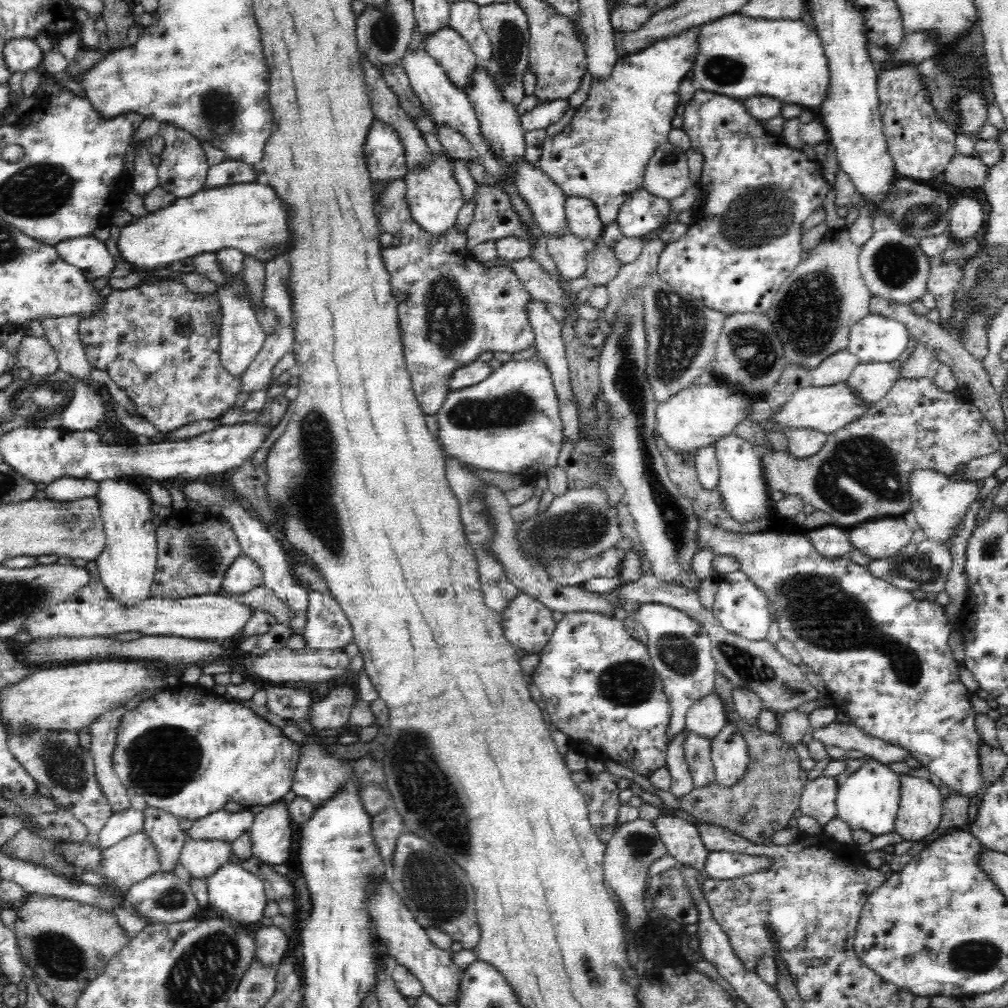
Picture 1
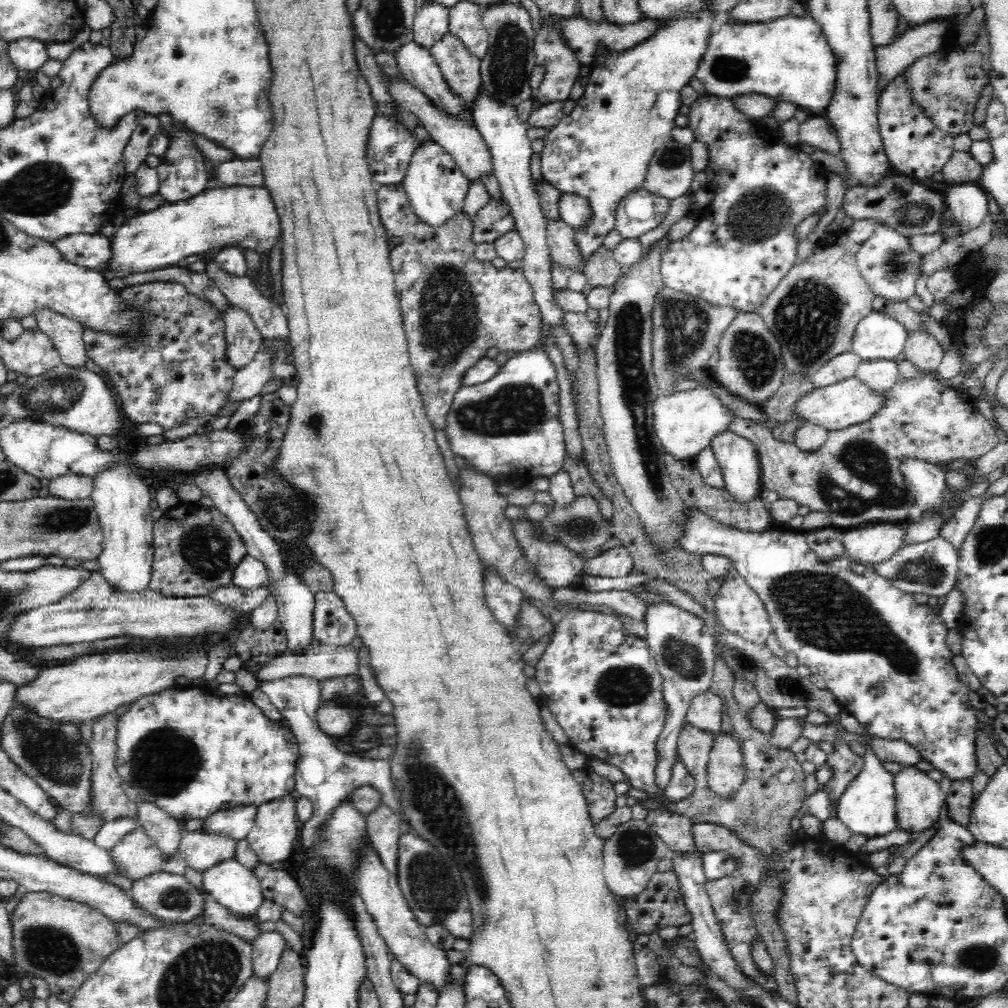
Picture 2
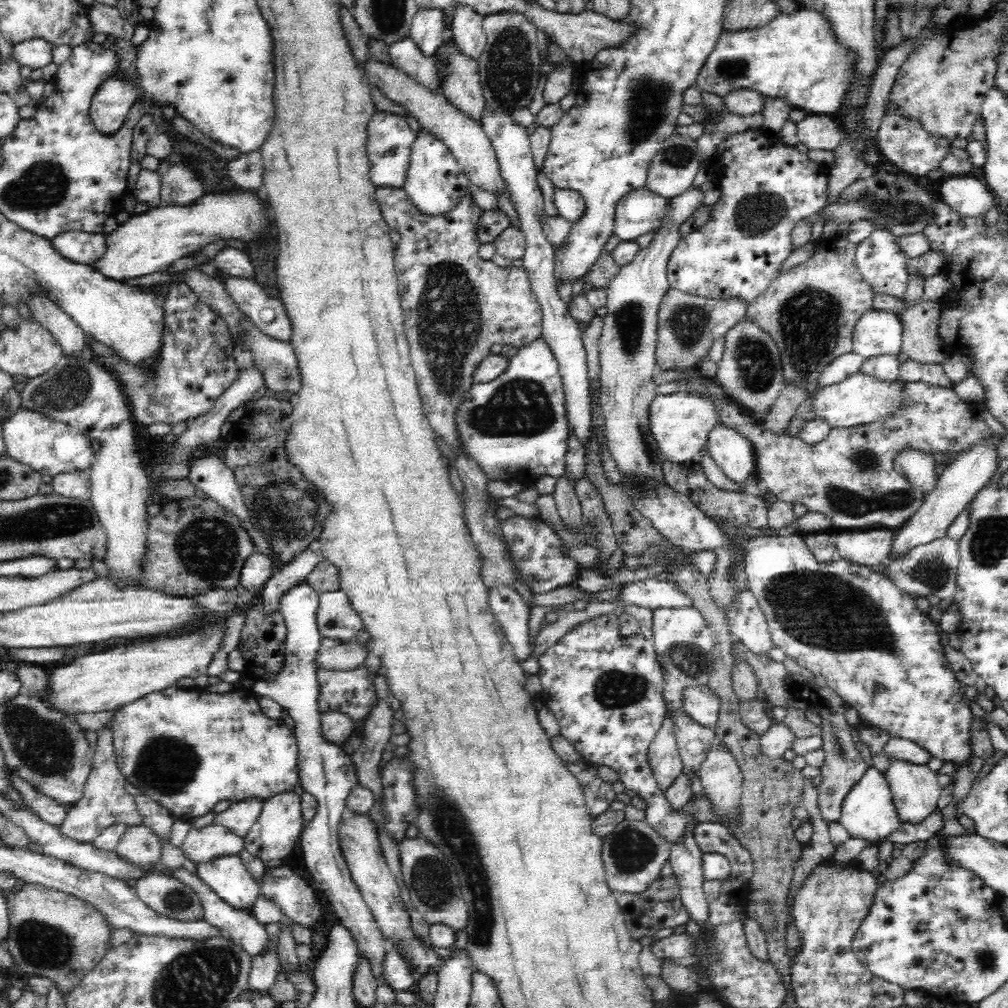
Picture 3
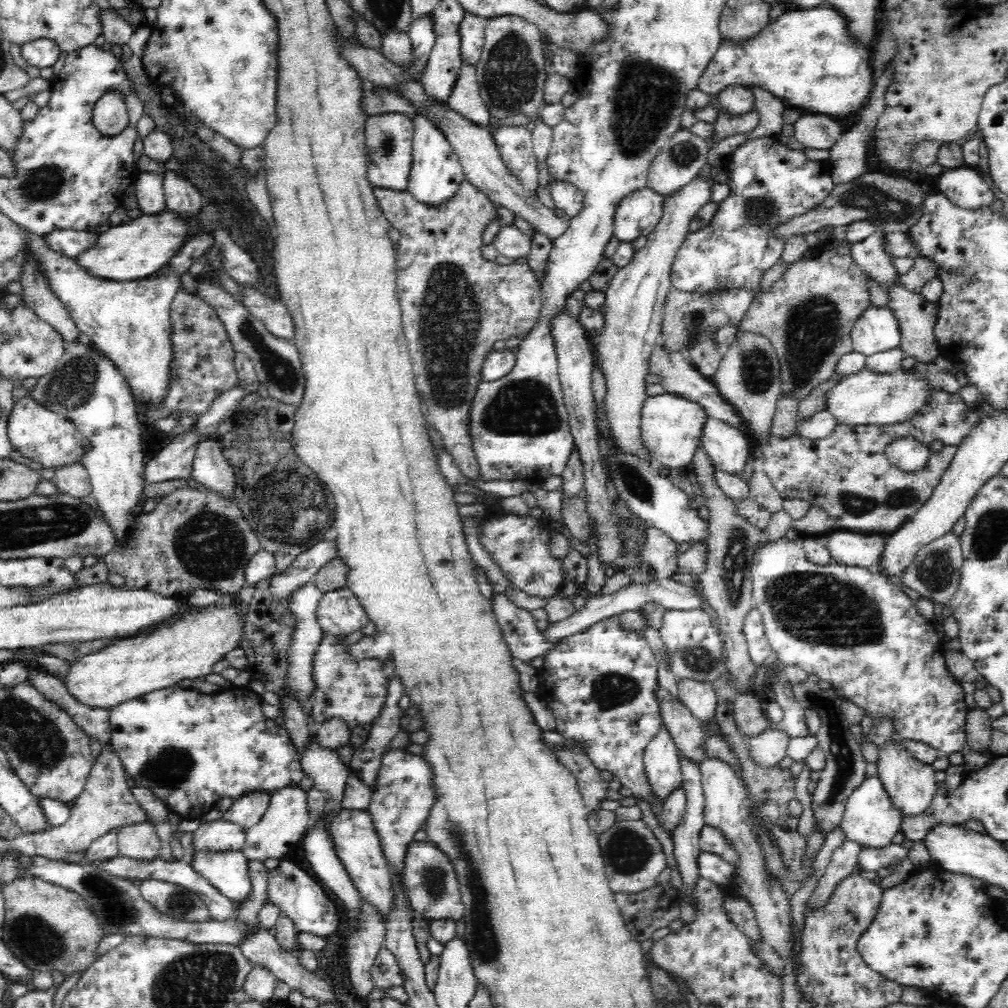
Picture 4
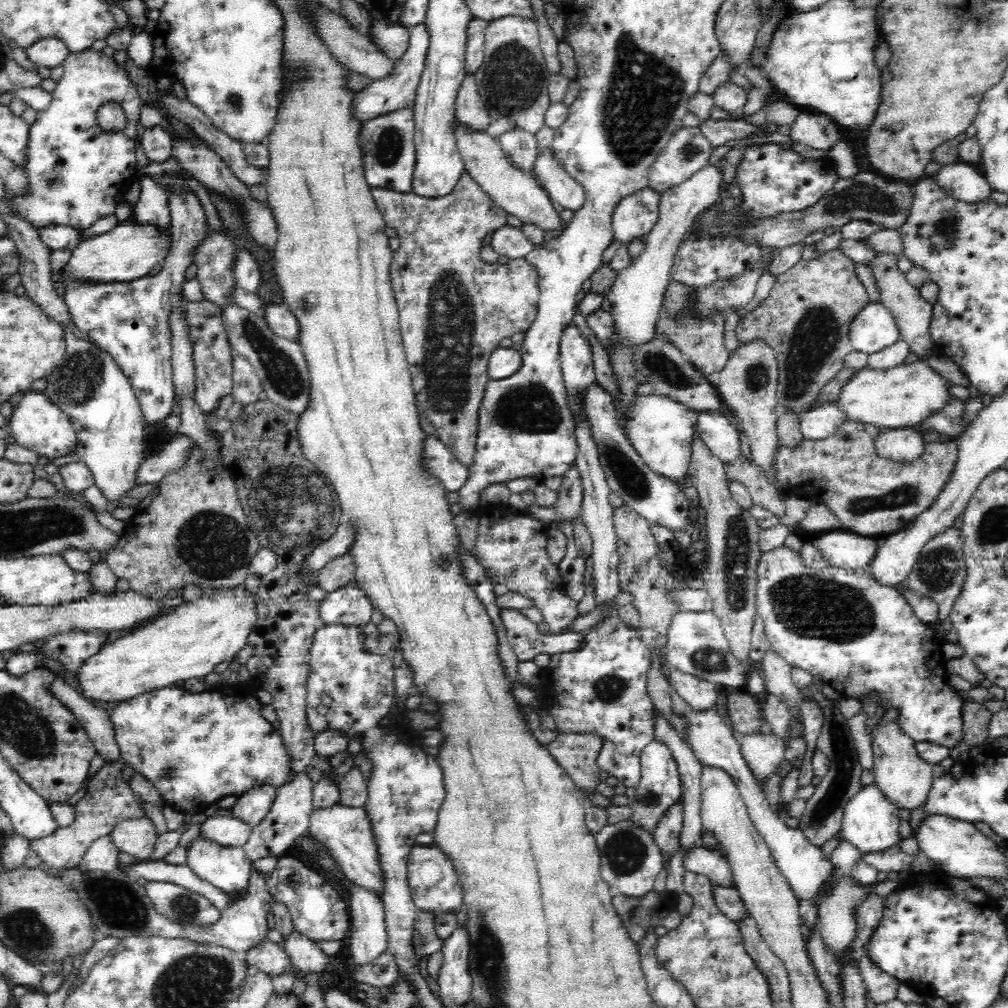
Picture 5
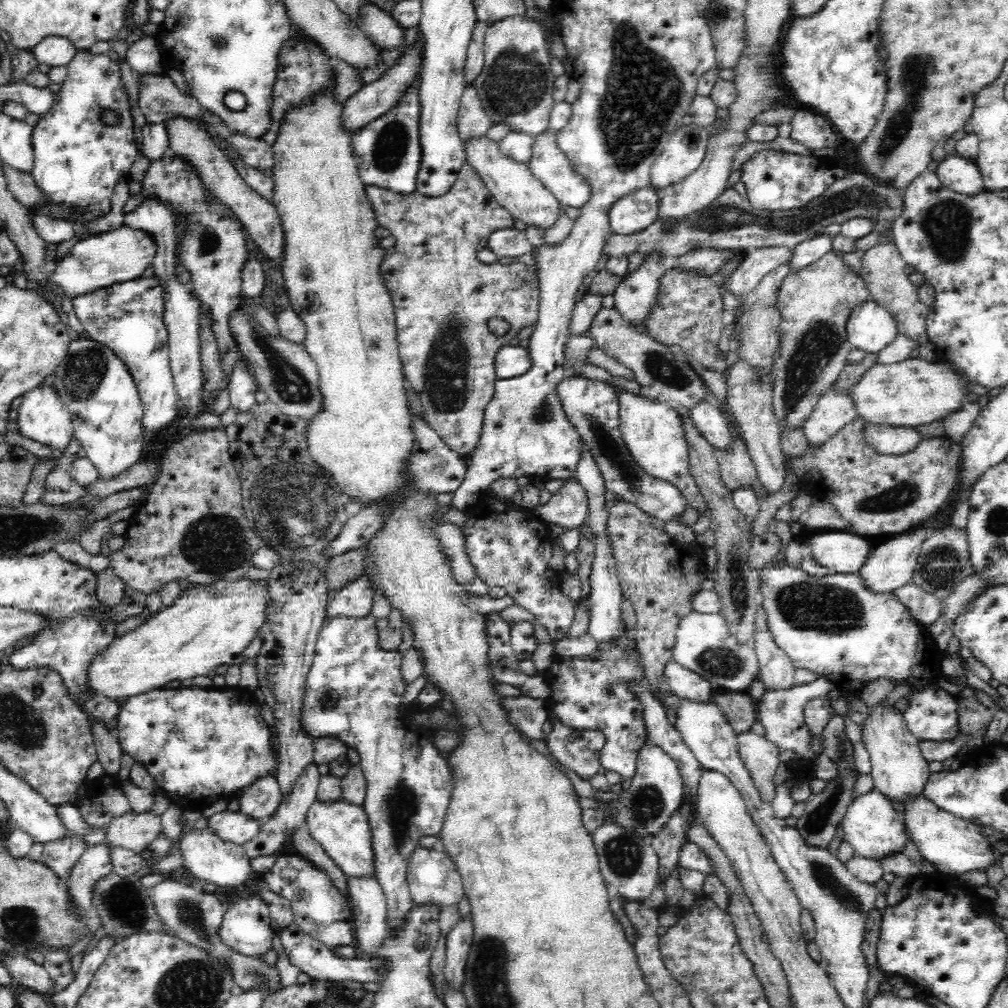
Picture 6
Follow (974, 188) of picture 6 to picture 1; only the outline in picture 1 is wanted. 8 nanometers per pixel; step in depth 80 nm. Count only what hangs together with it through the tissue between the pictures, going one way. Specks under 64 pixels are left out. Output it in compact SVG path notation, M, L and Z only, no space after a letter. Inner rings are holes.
M970 192L962 194L951 204L950 230L948 235L956 242L966 242L979 235L985 226L984 212L980 202Z

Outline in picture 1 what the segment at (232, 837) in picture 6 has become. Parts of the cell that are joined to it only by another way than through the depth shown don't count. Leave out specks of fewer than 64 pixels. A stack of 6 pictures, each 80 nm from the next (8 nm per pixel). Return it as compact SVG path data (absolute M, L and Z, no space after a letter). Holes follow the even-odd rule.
M185 839L179 862L191 874L191 878L205 880L218 867L228 863L231 846L221 840Z

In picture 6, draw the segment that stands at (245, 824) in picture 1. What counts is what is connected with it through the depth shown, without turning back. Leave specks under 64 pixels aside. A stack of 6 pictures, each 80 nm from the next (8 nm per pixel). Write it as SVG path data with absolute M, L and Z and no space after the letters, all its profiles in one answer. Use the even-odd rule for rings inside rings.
M266 775L242 790L238 794L238 811L251 820L261 822L274 814L282 798L282 791L276 780L276 775Z

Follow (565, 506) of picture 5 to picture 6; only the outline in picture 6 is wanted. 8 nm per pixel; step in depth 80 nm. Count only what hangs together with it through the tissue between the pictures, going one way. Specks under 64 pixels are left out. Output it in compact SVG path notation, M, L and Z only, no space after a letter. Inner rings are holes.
M575 474L564 480L564 485L550 501L534 506L534 513L546 523L560 524L564 529L582 526L588 514L588 499Z

